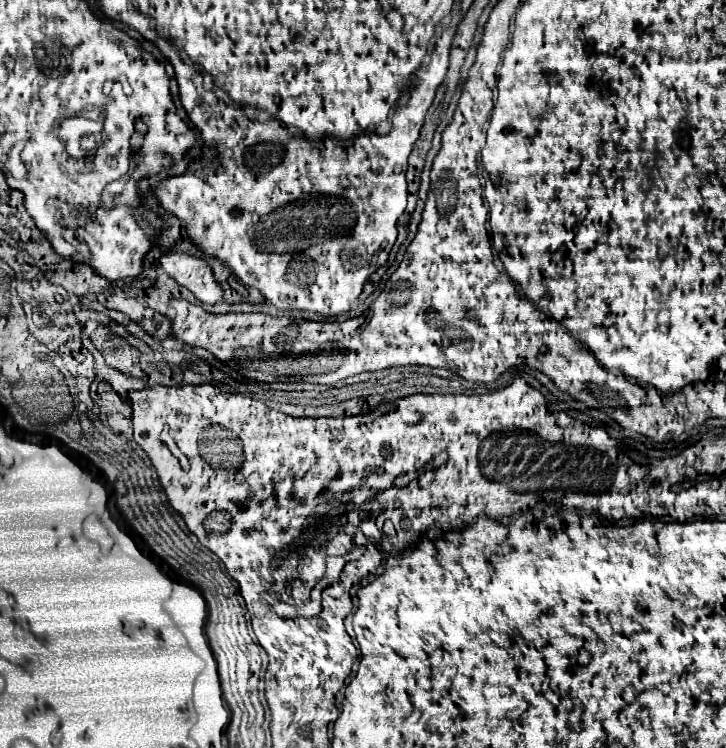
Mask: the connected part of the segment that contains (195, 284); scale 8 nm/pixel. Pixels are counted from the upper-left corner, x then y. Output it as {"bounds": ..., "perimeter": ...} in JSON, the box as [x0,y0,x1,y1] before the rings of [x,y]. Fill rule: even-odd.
{"bounds":[160,252,224,304],"perimeter":[[[170,252],[160,258],[160,264],[170,278],[188,288],[200,302],[218,304],[224,300],[224,290],[206,260],[184,252]]]}

